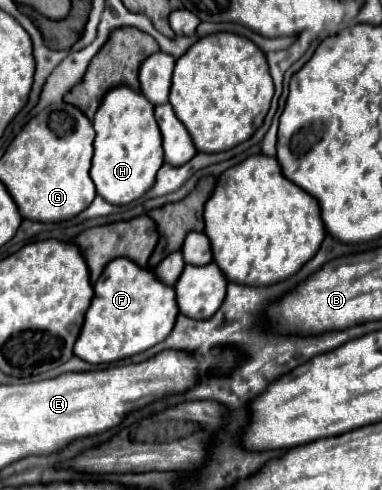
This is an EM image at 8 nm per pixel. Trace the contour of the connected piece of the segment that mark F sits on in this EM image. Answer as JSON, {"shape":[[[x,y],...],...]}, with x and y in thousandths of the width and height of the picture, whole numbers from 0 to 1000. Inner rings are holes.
{"shape":[[[312,524],[280,541],[249,578],[249,606],[196,700],[196,724],[228,741],[264,745],[369,720],[448,680],[463,639],[458,586],[421,578],[395,549],[374,549],[343,529]]]}

